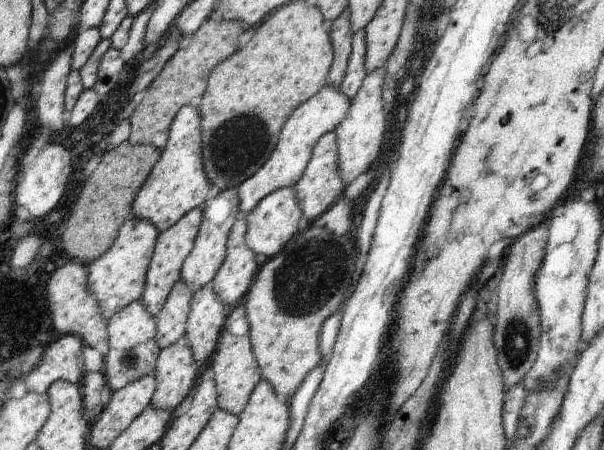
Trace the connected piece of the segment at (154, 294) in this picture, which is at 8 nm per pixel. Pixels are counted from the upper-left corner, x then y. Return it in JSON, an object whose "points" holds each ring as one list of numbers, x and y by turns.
{"points":[[197,207,188,212,175,226,165,232,160,232,156,244,156,252,153,255,151,264,148,268,146,278,146,289,142,300,146,304,148,311,155,317,159,314,168,301,173,287,182,280,182,269,184,262,195,248,198,234,202,222,204,221,204,208]]}

